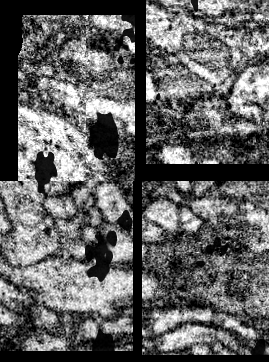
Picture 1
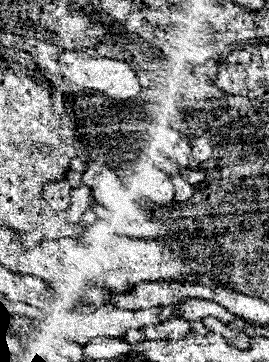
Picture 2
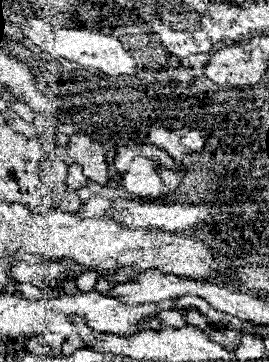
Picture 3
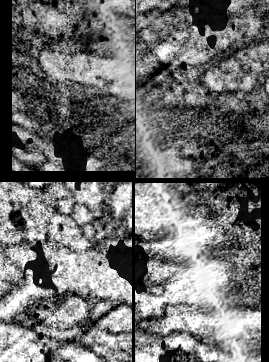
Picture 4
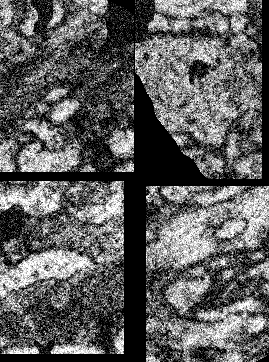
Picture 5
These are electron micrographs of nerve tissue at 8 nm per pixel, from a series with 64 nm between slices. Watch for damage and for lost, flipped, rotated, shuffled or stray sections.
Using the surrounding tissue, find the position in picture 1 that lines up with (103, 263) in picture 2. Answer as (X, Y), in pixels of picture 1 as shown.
(107, 290)

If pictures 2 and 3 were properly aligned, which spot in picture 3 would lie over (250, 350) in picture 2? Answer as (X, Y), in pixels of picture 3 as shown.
(231, 344)

